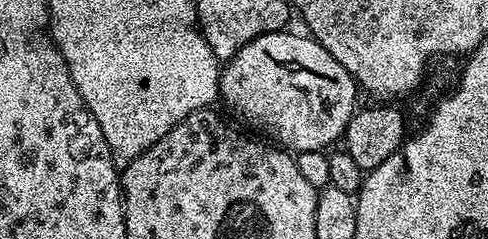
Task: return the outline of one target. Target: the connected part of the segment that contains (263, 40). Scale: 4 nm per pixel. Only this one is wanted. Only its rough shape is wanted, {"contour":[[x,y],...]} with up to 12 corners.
{"contour":[[307,34],[254,37],[222,103],[292,153],[331,148],[356,82]]}

